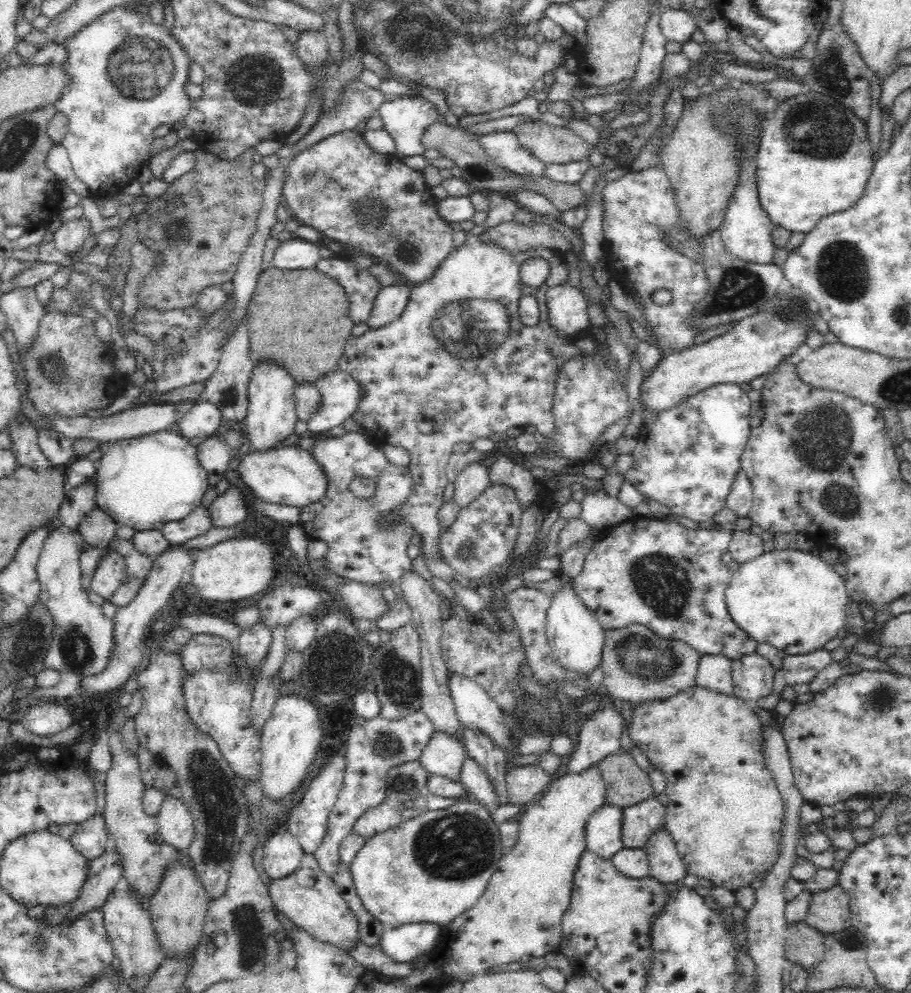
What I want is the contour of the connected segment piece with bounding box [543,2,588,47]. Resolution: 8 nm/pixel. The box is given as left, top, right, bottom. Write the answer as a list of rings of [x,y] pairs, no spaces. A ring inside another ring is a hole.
[[[554,2],[544,10],[543,16],[551,18],[552,21],[563,28],[564,33],[566,32],[574,37],[575,41],[581,46],[586,47],[588,45],[585,34],[587,20],[582,18],[571,4]]]

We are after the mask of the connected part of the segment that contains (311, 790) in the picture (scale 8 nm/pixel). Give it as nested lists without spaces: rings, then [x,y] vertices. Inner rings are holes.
[[[343,748],[336,756],[329,759],[326,766],[320,769],[319,774],[310,782],[310,786],[308,786],[306,794],[300,800],[300,804],[294,806],[288,819],[286,819],[286,829],[298,839],[302,850],[306,854],[312,854],[321,845],[323,838],[326,836],[330,813],[343,786],[342,780],[346,768],[346,763],[344,762],[345,750]]]

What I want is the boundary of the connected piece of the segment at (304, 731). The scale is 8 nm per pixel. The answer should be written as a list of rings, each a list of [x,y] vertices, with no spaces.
[[[280,692],[274,702],[270,718],[264,722],[261,732],[259,763],[263,795],[278,800],[296,792],[302,780],[306,778],[308,766],[314,762],[320,746],[322,723],[318,714],[318,705],[305,696]]]

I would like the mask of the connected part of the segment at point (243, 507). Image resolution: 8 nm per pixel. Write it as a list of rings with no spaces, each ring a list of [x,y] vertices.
[[[230,486],[208,507],[213,528],[232,528],[247,519],[248,506],[240,489]]]

